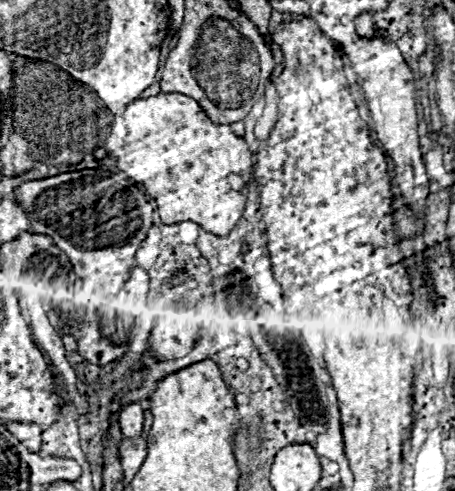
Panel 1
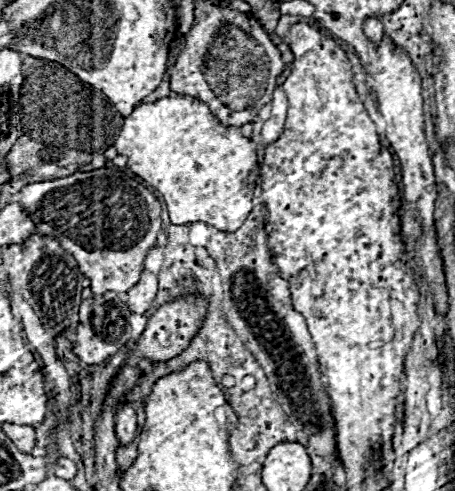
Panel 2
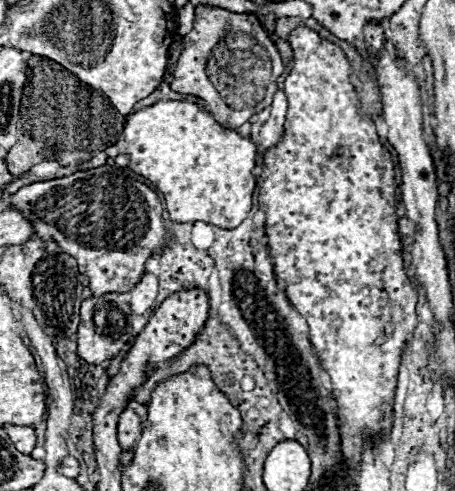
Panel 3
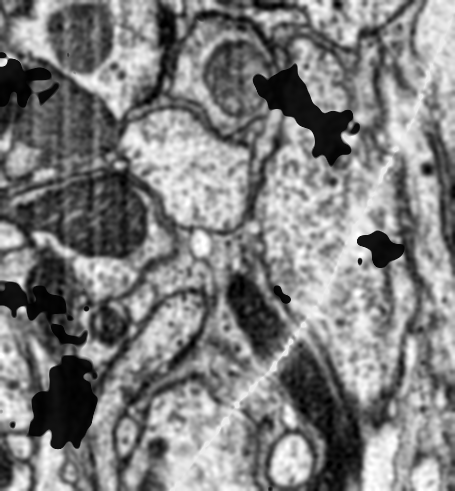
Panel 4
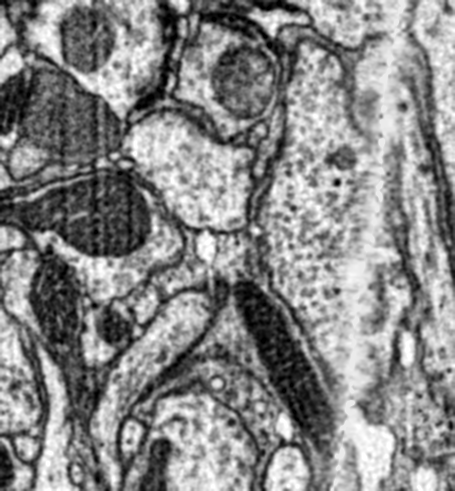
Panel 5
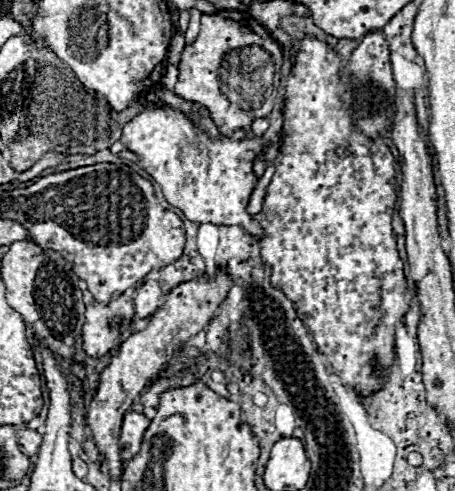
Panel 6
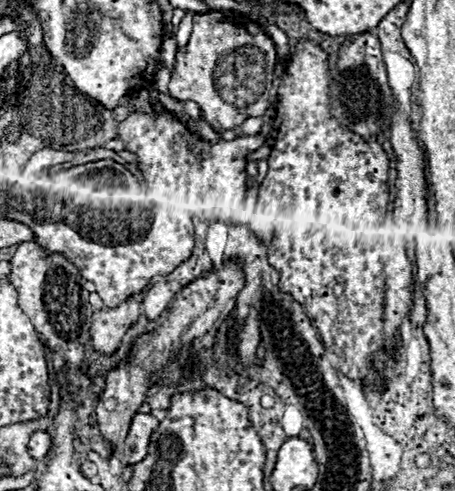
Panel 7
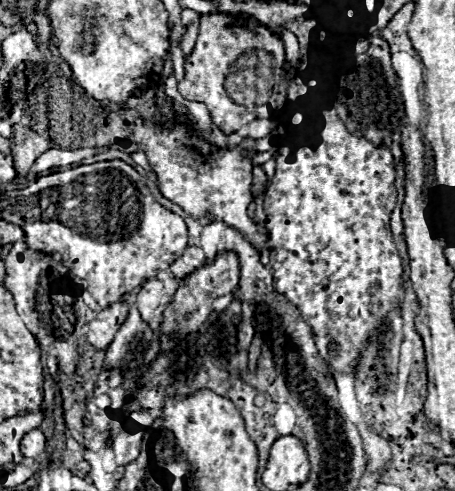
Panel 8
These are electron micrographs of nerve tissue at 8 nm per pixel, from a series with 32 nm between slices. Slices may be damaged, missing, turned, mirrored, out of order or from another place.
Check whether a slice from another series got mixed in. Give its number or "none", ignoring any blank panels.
none

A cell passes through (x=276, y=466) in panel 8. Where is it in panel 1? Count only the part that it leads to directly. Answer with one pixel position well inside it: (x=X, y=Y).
(x=297, y=468)

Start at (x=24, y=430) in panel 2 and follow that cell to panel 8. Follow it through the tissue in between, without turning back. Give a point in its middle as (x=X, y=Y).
(x=32, y=445)

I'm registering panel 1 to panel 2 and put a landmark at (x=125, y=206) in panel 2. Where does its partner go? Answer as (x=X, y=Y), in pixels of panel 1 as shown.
(x=117, y=205)

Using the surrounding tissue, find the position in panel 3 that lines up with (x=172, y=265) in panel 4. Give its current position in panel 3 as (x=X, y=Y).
(x=176, y=259)

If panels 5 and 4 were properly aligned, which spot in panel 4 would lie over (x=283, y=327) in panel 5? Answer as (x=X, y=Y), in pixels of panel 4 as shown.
(x=281, y=327)

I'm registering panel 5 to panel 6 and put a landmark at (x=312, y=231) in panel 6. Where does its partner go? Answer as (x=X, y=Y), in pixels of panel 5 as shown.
(x=312, y=238)

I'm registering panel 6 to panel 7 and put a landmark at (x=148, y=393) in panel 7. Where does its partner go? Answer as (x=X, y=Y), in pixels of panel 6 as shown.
(x=141, y=392)

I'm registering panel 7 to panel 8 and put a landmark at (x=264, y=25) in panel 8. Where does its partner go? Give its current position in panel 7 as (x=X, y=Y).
(x=257, y=24)

